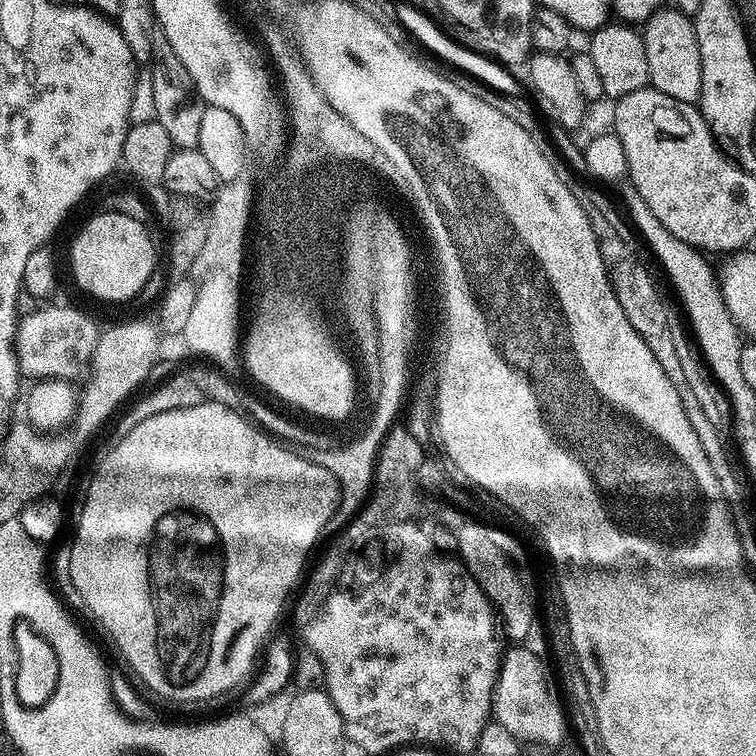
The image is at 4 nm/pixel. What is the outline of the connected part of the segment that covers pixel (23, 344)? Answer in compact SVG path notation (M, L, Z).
M52 304L37 307L35 312L20 316L16 326L16 338L14 349L16 352L16 362L20 367L21 377L29 381L38 380L66 380L75 381L75 376L85 371L89 367L92 351L96 345L98 327L80 308L67 308L64 304Z

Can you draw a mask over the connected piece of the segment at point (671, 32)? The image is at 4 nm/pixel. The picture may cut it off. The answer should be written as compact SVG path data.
M675 6L661 8L643 25L642 35L646 63L650 65L648 78L651 87L662 94L670 94L670 98L678 98L678 102L696 104L702 90L702 66L693 17L678 11Z

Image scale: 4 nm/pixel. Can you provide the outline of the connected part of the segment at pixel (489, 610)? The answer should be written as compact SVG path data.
M409 522L405 528L396 528L396 534L392 534L392 552L388 556L394 554L394 558L396 558L396 580L386 580L384 578L384 580L360 580L360 584L344 584L344 588L348 588L348 592L340 592L340 596L332 596L332 600L328 600L328 608L324 608L324 616L320 616L320 620L316 620L316 624L312 624L312 632L307 632L303 639L306 641L307 648L314 654L318 654L318 662L322 662L322 670L324 671L323 687L326 689L328 697L334 702L338 714L344 720L344 734L349 745L357 744L364 752L388 752L391 748L398 747L399 744L429 744L432 748L449 748L452 752L470 752L472 754L476 752L478 734L482 734L482 730L494 716L492 711L492 691L496 689L496 679L500 673L502 659L502 647L500 648L502 636L498 631L498 616L492 604L486 598L486 594L478 586L478 582L468 573L468 567L461 564L455 555L445 554L436 549L431 544L427 531L423 527L420 529L418 525L419 523Z

